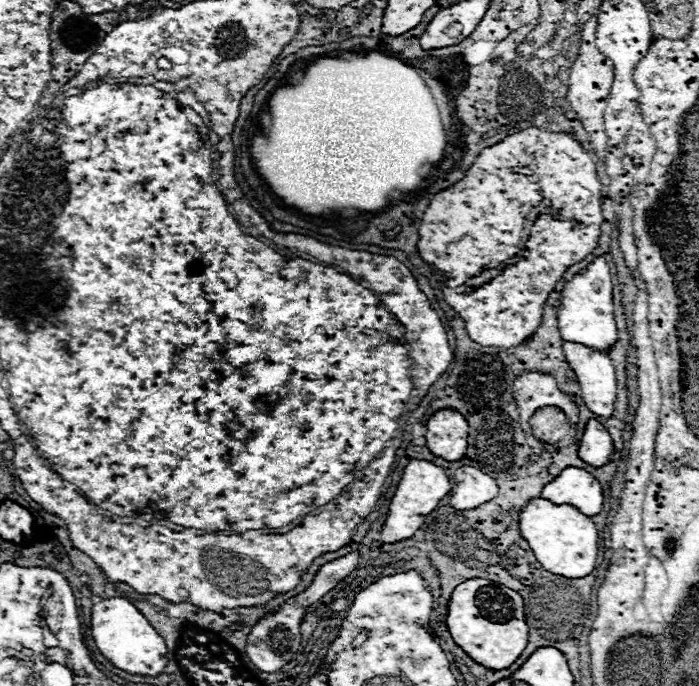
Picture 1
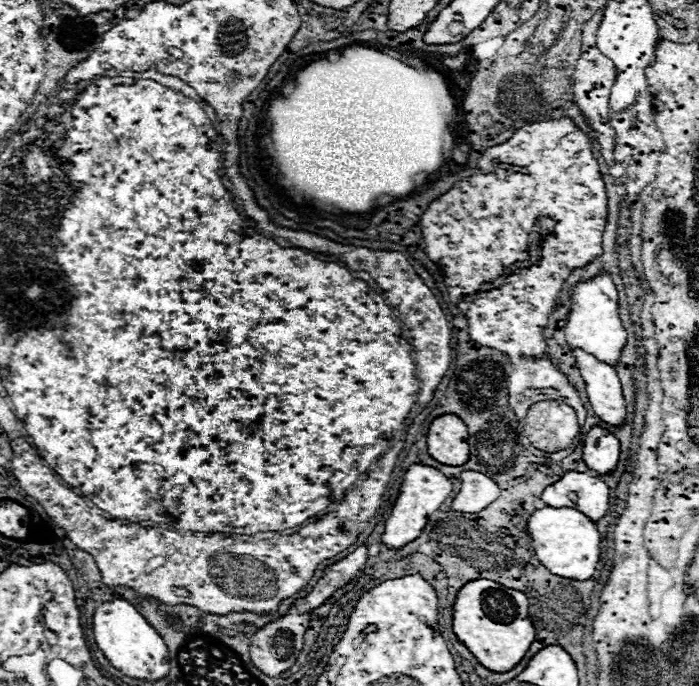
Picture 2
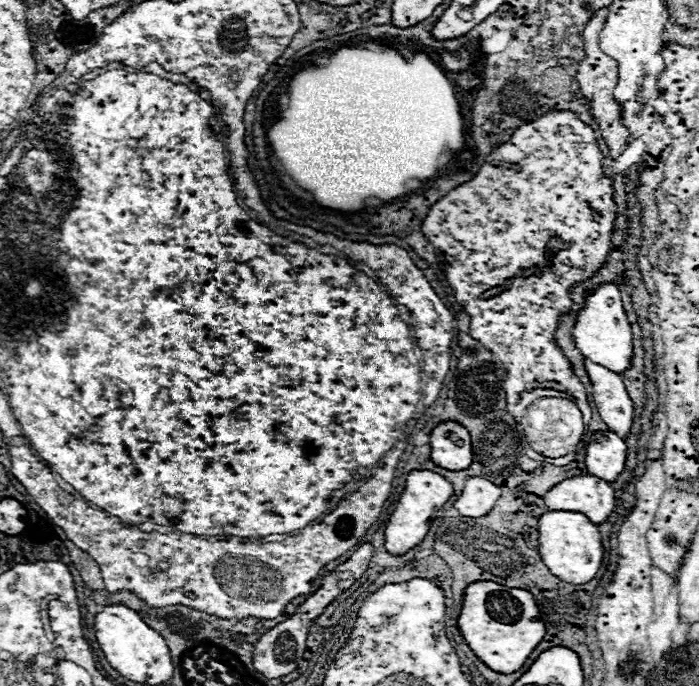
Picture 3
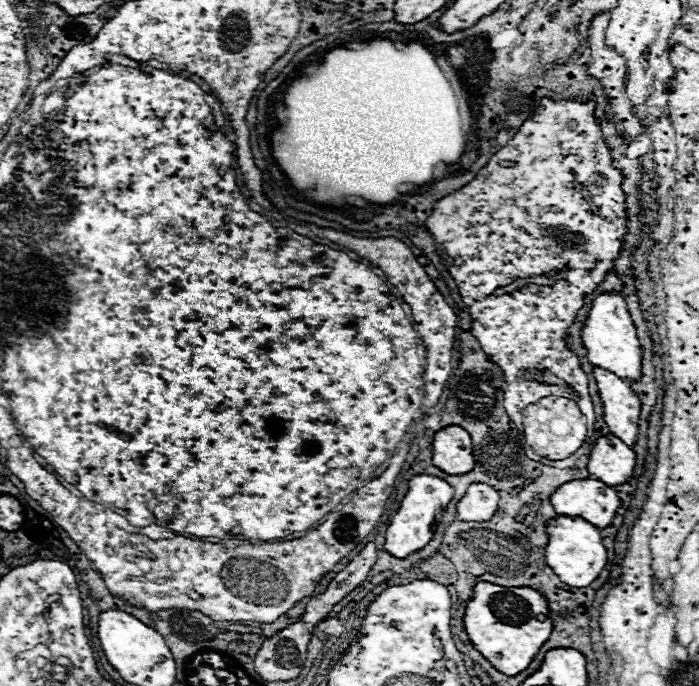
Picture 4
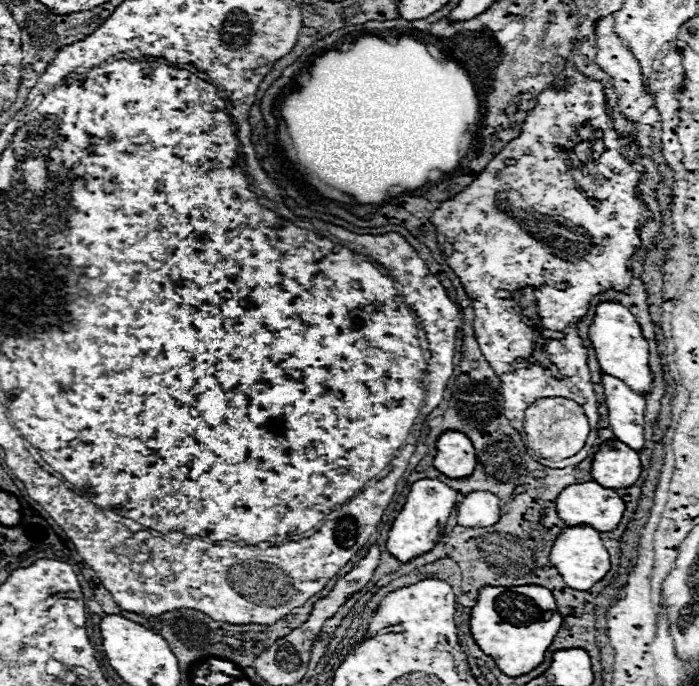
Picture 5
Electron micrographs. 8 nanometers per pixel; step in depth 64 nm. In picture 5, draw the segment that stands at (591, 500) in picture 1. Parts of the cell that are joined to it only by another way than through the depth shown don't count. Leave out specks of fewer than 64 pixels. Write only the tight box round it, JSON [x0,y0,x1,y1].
[556,482,624,532]

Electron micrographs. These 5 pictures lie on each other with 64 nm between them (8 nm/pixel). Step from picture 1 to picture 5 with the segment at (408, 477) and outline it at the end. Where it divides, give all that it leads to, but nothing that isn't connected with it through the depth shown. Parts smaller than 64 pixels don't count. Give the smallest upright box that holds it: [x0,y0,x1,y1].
[386,478,456,562]

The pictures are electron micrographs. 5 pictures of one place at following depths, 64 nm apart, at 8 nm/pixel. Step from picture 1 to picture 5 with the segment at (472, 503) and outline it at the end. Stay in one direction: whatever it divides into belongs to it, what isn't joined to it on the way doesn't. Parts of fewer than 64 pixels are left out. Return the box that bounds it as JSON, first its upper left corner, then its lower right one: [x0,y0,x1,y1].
[458,490,500,526]

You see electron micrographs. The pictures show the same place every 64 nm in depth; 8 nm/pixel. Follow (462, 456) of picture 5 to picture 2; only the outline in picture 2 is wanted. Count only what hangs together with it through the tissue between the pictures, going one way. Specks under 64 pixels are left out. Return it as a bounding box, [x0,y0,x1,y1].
[426,414,468,466]

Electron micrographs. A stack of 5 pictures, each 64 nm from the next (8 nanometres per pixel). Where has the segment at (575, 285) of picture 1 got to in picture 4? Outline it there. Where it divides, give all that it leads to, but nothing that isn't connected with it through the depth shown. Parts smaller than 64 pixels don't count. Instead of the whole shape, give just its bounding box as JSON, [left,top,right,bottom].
[582,292,642,380]

